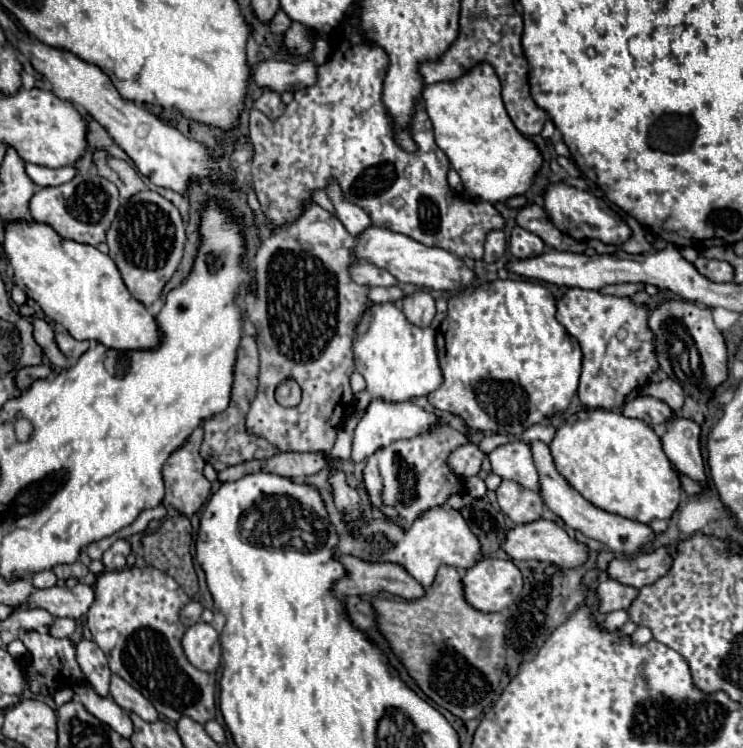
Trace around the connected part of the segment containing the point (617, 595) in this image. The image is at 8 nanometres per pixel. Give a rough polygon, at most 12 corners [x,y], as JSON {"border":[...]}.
{"border":[[611,579],[599,583],[597,611],[625,609],[637,589]]}

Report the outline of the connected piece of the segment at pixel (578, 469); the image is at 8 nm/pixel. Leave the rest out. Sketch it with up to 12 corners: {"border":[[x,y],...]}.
{"border":[[609,409],[555,429],[557,471],[587,501],[669,521],[679,477],[657,433]]}

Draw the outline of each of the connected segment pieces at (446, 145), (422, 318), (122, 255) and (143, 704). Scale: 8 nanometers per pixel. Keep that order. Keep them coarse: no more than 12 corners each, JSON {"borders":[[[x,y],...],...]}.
{"borders":[[[489,63],[423,87],[437,147],[473,199],[531,187],[541,155]],[[427,291],[403,299],[405,317],[429,327],[437,309]],[[155,191],[119,207],[109,257],[149,307],[183,257],[179,209]],[[111,675],[109,695],[145,721],[159,713],[135,687]]]}

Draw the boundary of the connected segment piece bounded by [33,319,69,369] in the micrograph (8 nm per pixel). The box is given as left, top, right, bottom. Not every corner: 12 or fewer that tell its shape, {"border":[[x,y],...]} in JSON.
{"border":[[33,319],[33,337],[47,359],[69,369],[53,329],[45,319]]}

